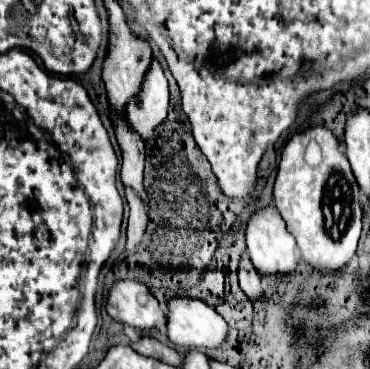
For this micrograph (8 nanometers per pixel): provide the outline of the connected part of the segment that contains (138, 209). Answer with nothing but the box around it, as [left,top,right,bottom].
[126,190,148,256]

